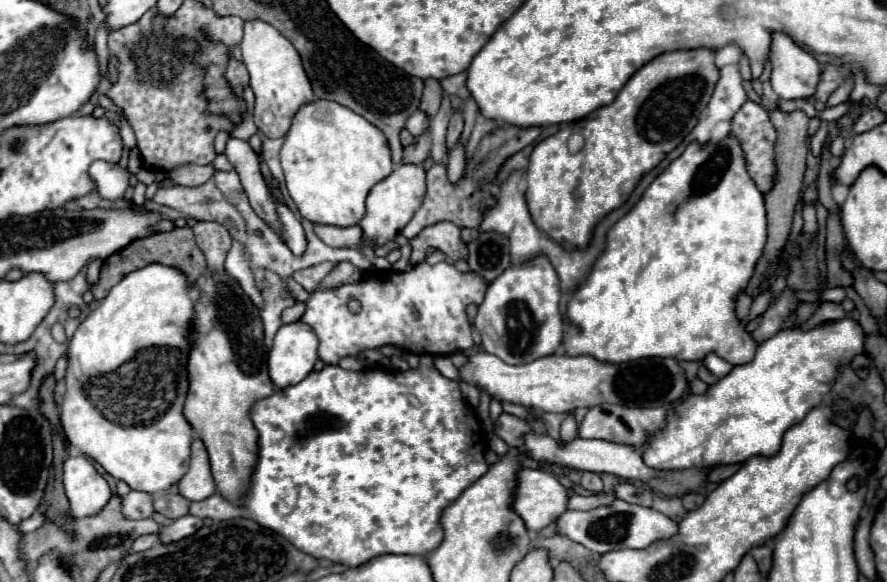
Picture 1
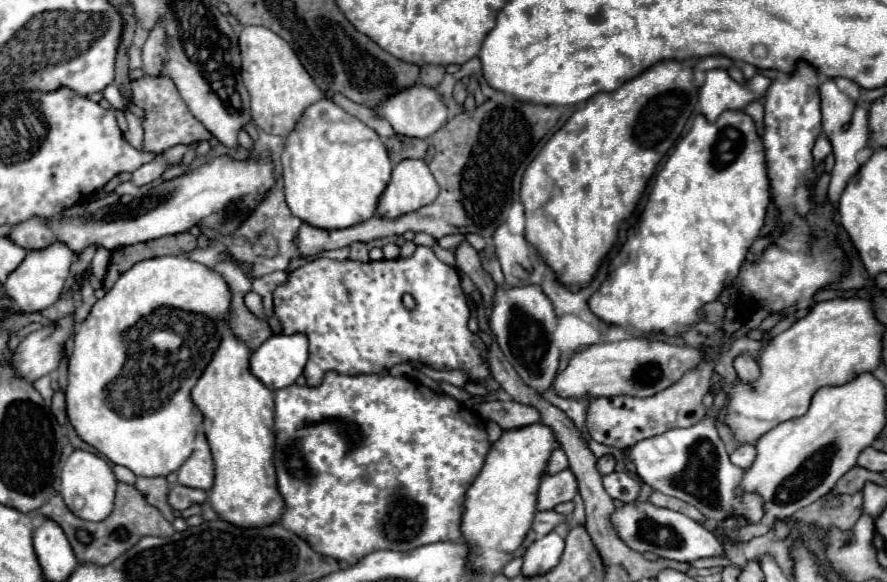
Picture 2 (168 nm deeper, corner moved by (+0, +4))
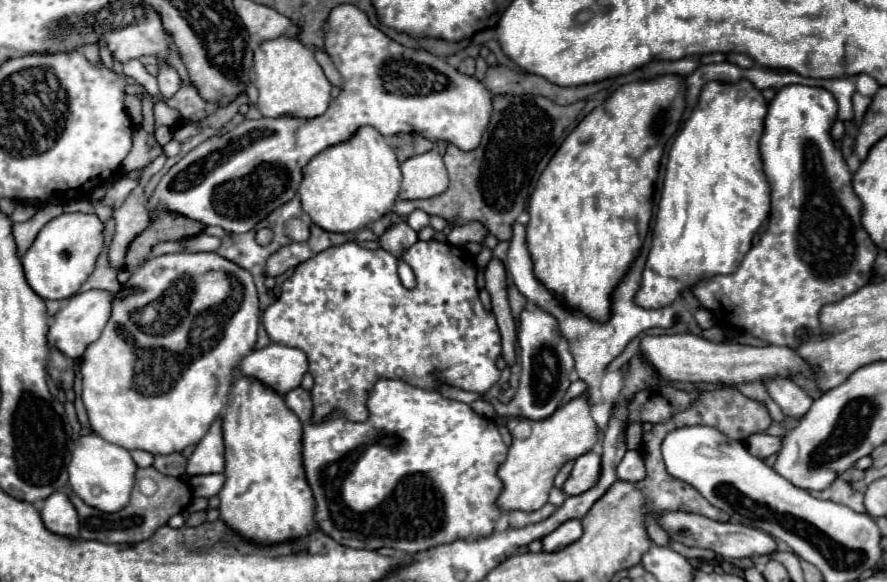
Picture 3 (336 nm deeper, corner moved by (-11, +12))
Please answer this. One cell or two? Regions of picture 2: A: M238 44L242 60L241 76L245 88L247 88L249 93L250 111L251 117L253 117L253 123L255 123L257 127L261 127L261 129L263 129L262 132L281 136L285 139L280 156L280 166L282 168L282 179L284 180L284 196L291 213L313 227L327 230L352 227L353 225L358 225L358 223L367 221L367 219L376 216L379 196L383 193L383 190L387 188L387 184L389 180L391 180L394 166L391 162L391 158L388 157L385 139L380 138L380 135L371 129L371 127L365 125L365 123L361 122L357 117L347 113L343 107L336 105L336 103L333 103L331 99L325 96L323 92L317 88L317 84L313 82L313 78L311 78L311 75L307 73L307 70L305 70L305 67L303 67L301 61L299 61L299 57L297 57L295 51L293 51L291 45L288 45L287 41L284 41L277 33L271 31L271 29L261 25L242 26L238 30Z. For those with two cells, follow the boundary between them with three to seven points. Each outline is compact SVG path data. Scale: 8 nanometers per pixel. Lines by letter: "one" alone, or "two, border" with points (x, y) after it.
A: two, border (324, 96), (313, 102), (300, 115), (285, 138)

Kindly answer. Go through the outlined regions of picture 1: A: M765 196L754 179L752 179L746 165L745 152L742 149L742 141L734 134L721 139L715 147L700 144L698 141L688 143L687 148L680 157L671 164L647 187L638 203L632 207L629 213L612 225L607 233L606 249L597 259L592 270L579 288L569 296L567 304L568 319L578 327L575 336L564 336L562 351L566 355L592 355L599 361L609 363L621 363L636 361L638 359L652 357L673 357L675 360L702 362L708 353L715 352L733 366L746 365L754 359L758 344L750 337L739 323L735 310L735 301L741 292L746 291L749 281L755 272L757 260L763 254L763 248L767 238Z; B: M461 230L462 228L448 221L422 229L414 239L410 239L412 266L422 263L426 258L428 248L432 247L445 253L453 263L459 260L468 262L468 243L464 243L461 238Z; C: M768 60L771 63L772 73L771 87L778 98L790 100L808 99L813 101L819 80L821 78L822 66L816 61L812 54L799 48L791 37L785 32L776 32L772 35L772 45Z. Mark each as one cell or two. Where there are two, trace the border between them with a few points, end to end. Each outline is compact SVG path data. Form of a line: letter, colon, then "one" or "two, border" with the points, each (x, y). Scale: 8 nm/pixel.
A: one
B: one
C: one

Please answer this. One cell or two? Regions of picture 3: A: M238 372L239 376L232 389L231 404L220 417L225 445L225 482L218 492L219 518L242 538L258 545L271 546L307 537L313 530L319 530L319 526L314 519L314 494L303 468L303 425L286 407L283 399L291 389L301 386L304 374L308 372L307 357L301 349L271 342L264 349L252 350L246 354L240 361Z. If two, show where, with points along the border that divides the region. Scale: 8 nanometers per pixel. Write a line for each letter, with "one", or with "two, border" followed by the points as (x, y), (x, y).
A: two, border (239, 376), (255, 378), (282, 397)

